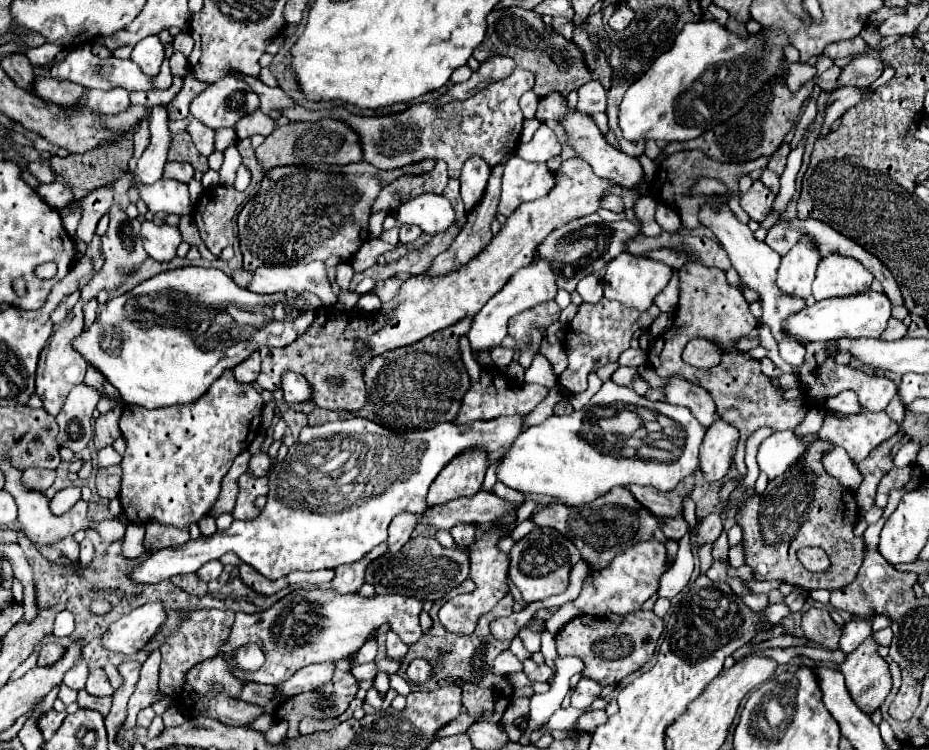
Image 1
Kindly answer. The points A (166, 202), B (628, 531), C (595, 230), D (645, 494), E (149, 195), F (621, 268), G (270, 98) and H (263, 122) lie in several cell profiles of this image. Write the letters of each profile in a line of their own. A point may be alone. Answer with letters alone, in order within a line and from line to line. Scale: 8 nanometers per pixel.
A E
B
C
D
F
G
H

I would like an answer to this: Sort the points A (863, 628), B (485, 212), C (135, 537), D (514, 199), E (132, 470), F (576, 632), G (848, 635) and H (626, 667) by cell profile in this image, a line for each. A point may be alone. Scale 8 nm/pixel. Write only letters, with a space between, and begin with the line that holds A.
A G
B
C
D
E
F H

